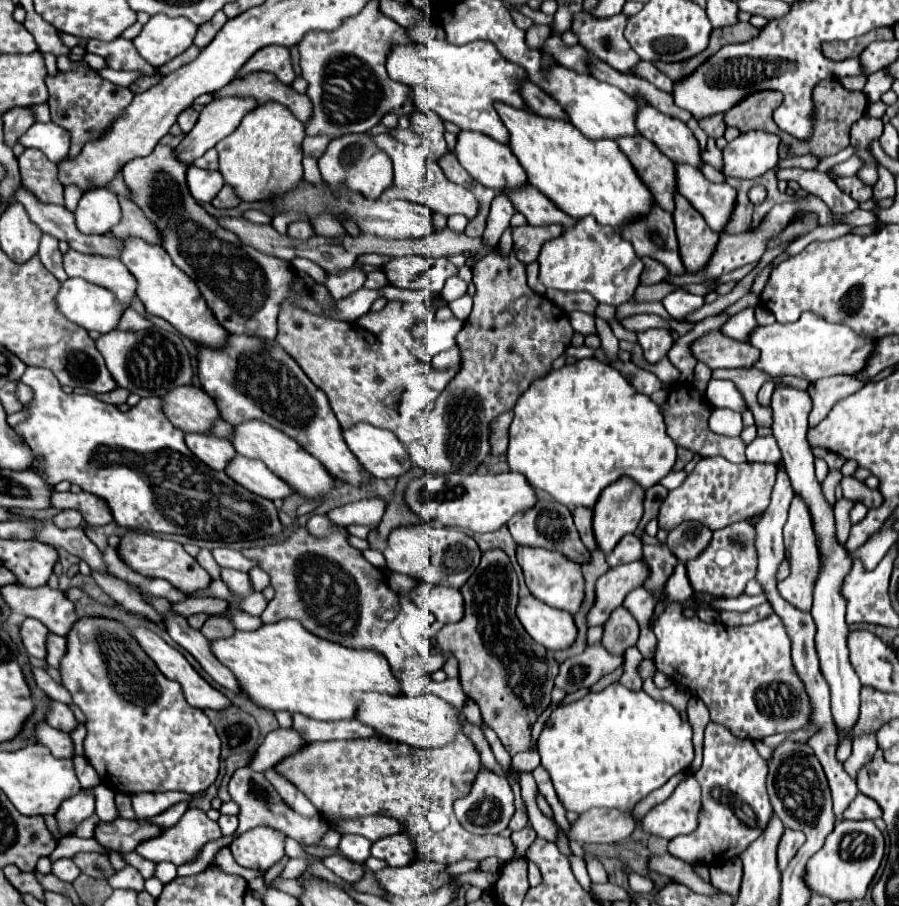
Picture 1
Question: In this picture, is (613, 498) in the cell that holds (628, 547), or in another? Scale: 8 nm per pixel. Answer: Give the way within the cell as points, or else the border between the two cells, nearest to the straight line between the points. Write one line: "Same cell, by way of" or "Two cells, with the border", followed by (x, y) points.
Two cells, with the border (605, 554), (611, 553), (616, 548), (616, 545), (620, 542), (620, 539), (622, 539), (622, 537), (628, 536), (629, 534), (634, 534)

